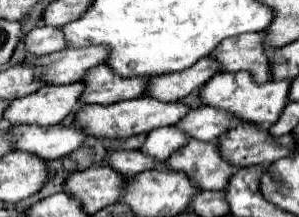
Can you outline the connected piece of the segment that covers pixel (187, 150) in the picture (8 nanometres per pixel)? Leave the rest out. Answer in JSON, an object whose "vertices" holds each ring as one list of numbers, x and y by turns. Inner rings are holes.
{"vertices":[[195,138,179,148,165,166,189,174,201,190,225,190,231,174,235,174,235,166,219,158,217,142,197,142]]}

